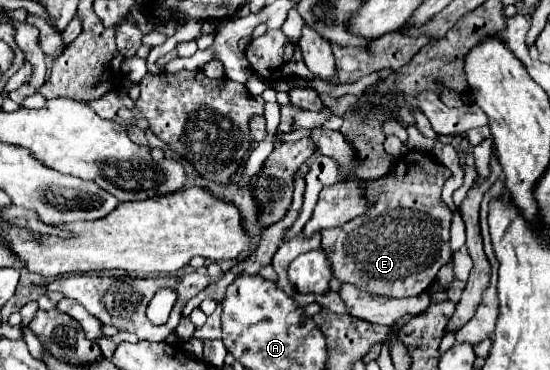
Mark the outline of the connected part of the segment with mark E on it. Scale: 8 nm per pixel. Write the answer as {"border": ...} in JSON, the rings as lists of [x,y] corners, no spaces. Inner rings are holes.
{"border":[[[408,152],[404,158],[398,160],[392,174],[380,178],[378,182],[372,182],[372,194],[376,194],[376,204],[372,204],[372,210],[368,210],[364,218],[354,218],[352,222],[346,222],[338,228],[326,228],[322,234],[322,248],[328,254],[334,278],[364,288],[368,292],[388,294],[392,298],[408,298],[422,294],[434,282],[438,270],[452,260],[452,212],[440,198],[442,186],[450,176],[452,172],[440,162],[434,162],[430,156],[422,152]]]}

